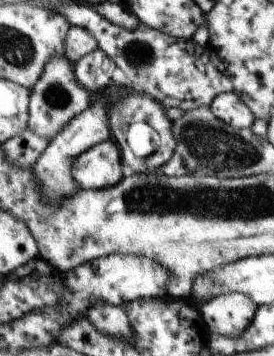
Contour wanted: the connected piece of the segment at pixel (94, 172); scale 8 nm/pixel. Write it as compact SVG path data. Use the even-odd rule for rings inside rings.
M111 138L76 157L71 175L81 188L100 190L116 186L123 179L122 166L121 152Z

